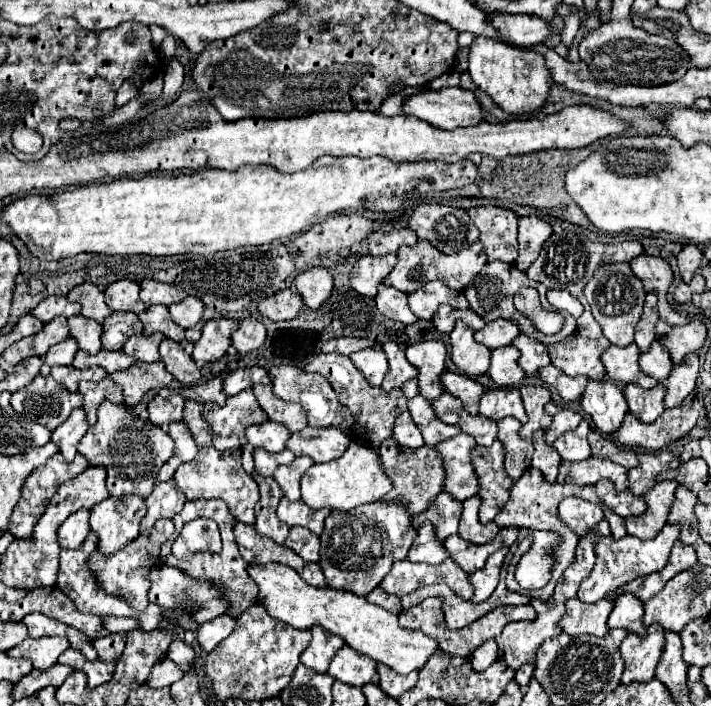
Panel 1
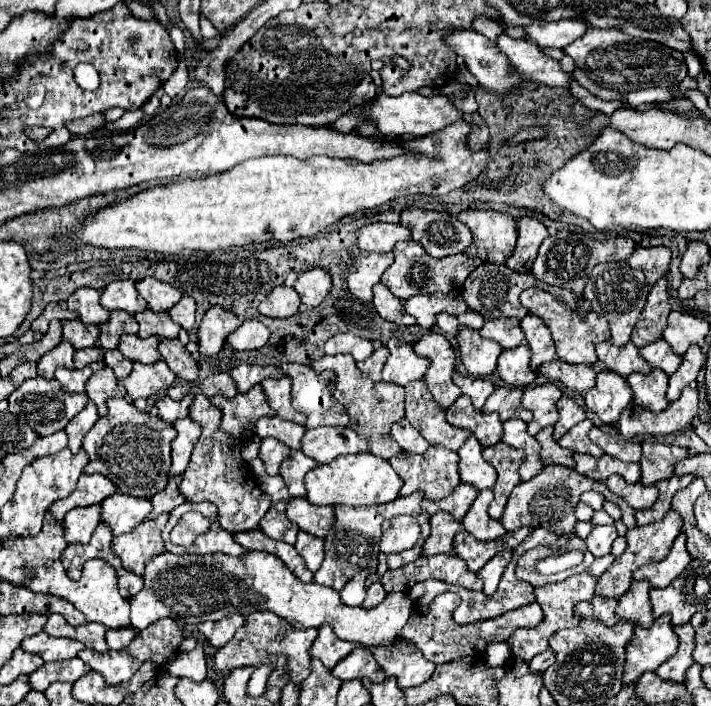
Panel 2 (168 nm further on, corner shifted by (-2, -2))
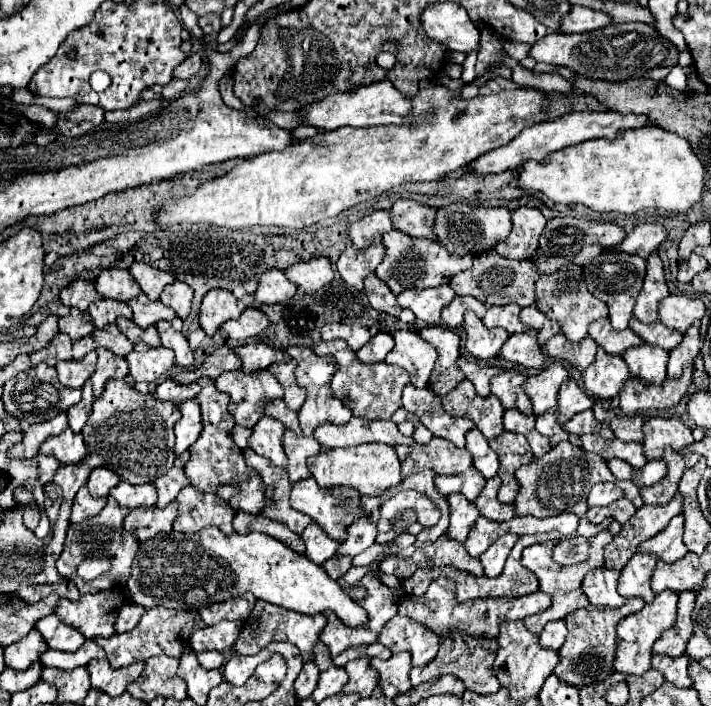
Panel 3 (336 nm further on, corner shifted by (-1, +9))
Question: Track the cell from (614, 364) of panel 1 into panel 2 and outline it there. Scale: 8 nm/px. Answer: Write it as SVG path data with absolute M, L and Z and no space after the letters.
M610 341L596 345L598 359L606 365L606 369L618 373L620 377L628 377L630 373L648 373L652 367L640 357L638 347L634 343L626 343L624 347L616 347Z

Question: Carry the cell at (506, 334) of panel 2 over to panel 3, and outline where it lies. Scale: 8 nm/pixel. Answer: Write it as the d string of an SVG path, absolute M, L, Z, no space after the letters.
M507 304L507 306L489 306L487 314L483 316L483 324L487 328L495 328L501 326L505 328L509 334L517 334L517 332L525 332L527 326L519 320L519 306L517 304Z

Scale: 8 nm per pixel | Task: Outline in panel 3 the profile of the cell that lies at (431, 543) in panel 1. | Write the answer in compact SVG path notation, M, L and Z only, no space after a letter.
M449 494L447 500L451 506L451 524L447 534L459 542L465 542L469 536L469 530L475 526L479 510L475 508L473 502L467 502L467 498L459 494Z

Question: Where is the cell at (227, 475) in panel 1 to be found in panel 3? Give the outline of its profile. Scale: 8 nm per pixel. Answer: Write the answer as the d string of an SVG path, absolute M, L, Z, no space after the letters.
M199 378L197 380L199 386L201 386L201 392L197 394L197 402L201 406L201 418L203 418L203 432L201 436L197 438L197 442L189 448L191 450L191 458L189 462L185 464L185 474L189 476L191 480L191 486L199 488L201 492L217 492L217 486L219 484L225 484L225 482L235 482L239 484L239 494L233 496L229 500L231 508L233 510L241 510L241 512L251 512L251 514L259 514L263 504L265 504L265 488L263 488L263 480L261 476L251 470L247 464L245 464L245 458L243 458L243 452L241 448L237 448L229 436L231 428L235 426L235 420L233 416L229 414L227 410L227 404L229 404L229 396L225 392L219 392L215 388L215 380L211 378Z

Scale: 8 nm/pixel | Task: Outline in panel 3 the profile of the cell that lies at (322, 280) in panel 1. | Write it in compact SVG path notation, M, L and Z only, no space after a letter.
M311 258L307 262L297 262L285 270L289 280L303 288L305 292L317 292L333 280L331 262L327 258Z

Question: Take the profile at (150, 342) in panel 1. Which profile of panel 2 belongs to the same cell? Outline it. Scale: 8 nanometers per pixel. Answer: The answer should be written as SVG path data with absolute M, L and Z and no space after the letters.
M124 335L120 339L118 349L130 361L156 363L160 359L160 353L158 353L158 337L146 337L146 339L142 339L138 335Z

